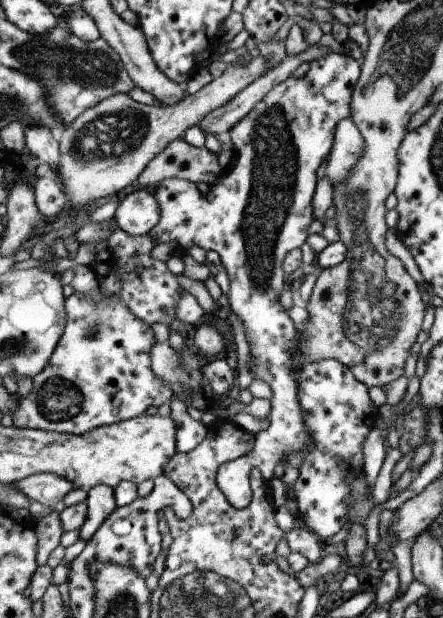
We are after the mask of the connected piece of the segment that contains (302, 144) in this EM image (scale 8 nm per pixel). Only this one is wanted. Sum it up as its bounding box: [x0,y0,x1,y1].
[146,52,362,509]

